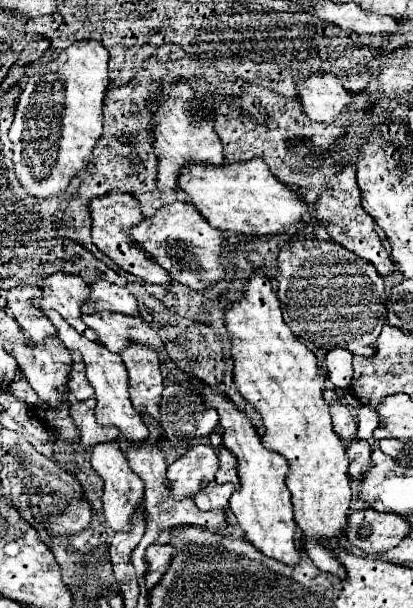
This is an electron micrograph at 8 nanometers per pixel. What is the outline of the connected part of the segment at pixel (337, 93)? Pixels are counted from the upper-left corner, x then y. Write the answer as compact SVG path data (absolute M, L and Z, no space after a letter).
M311 72L297 82L301 110L315 122L333 122L335 116L347 112L351 94L331 72Z

